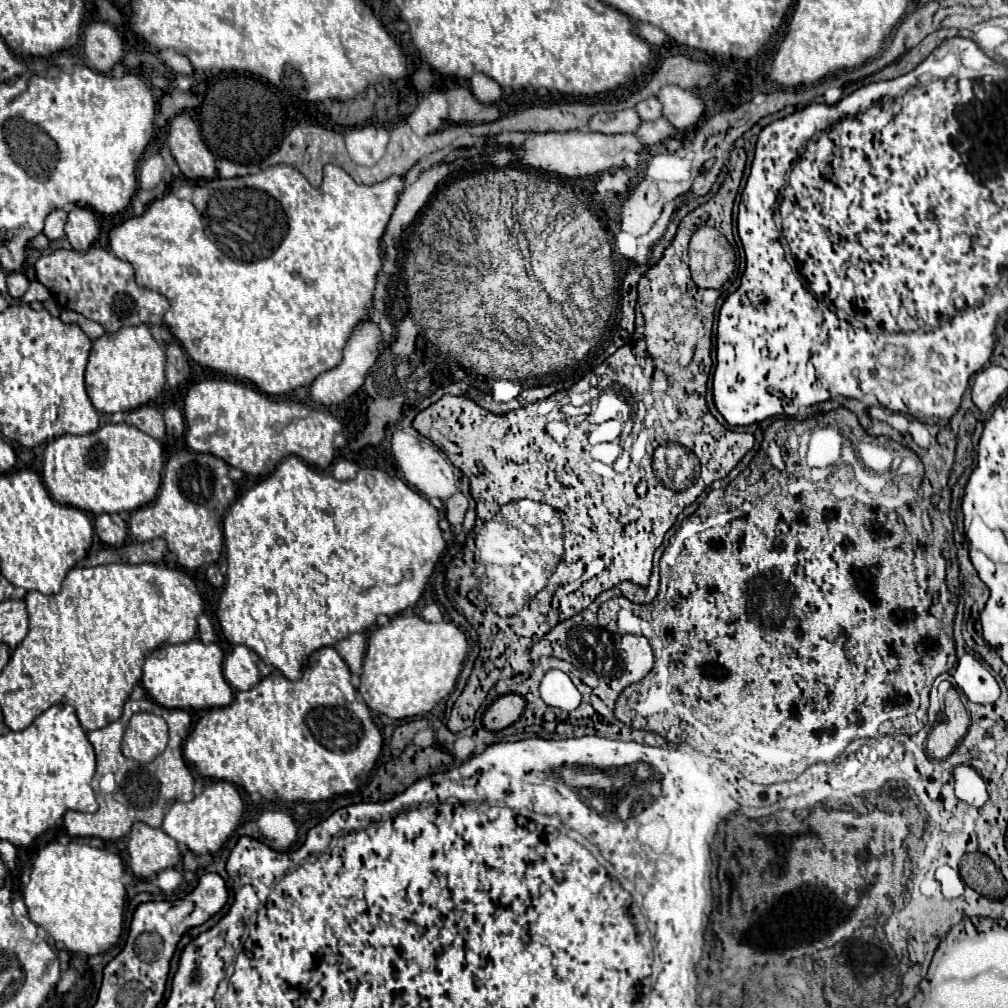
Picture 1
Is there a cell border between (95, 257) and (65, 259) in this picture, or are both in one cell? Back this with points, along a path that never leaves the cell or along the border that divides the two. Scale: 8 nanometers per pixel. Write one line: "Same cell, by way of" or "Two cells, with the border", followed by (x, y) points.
Same cell, by way of (80, 260)

